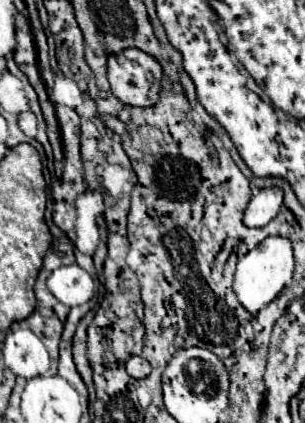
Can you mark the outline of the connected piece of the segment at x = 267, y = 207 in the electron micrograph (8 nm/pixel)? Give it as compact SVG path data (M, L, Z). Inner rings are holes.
M263 188L255 192L255 196L251 198L245 210L243 224L247 228L263 228L277 216L281 202L283 202L283 194L279 188Z

